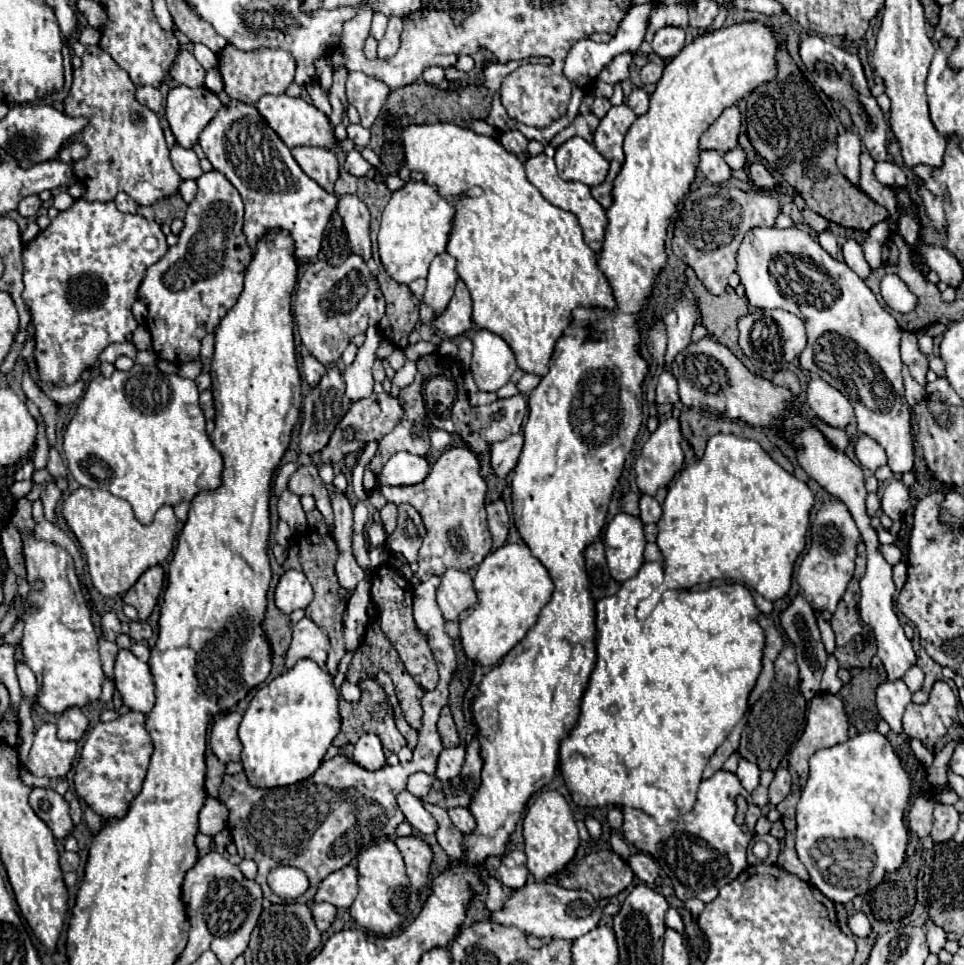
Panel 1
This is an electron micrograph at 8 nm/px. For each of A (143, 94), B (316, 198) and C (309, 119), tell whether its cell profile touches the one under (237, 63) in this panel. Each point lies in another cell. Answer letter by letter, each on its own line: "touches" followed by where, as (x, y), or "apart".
A: apart
B: touches (244, 102)
C: touches (269, 94)

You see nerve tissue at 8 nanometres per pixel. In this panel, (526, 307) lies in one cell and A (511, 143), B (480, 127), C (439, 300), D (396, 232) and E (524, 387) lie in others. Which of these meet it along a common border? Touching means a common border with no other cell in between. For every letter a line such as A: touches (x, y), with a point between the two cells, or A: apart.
A: touches (508, 151)
B: touches (482, 134)
C: touches (456, 262)
D: touches (449, 202)
E: touches (532, 373)

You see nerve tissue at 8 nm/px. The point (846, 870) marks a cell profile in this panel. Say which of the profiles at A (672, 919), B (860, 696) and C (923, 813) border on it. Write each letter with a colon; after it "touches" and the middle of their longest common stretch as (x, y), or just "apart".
A: apart
B: touches (867, 729)
C: touches (908, 808)

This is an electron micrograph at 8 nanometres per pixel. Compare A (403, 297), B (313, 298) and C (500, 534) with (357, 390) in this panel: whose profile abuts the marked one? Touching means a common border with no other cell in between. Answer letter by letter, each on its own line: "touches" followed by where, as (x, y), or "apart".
A: touches (380, 331)
B: touches (369, 327)
C: apart

